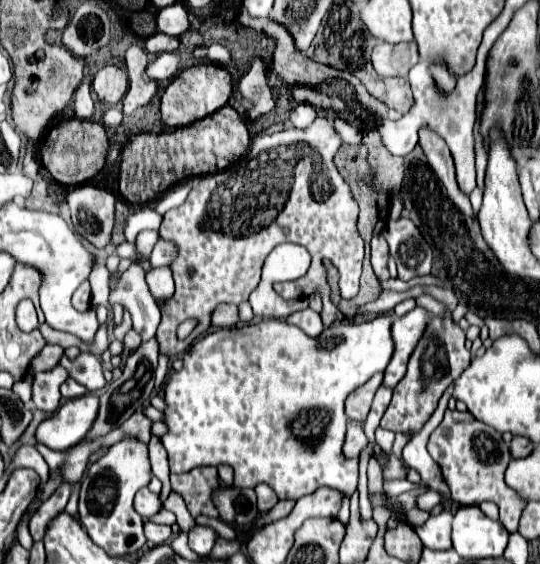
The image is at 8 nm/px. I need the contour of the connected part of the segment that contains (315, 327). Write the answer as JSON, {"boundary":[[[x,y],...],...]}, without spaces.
{"boundary":[[[305,309],[305,311],[297,311],[293,315],[287,317],[289,325],[299,327],[301,331],[305,331],[309,337],[317,337],[323,331],[323,323],[319,313],[315,313],[313,309]]]}

